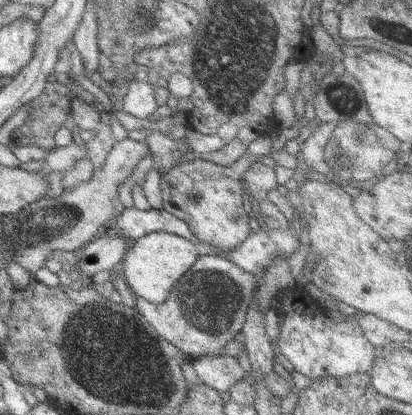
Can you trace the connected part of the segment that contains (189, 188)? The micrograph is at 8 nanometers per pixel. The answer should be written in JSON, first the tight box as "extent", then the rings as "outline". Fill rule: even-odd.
{"extent":[160,154,254,254],"outline":[[[244,154],[229,166],[195,160],[173,167],[167,174],[160,176],[162,210],[183,220],[199,242],[212,246],[212,250],[218,254],[228,254],[243,244],[252,232],[243,205],[241,177],[254,162],[251,155]]]}

